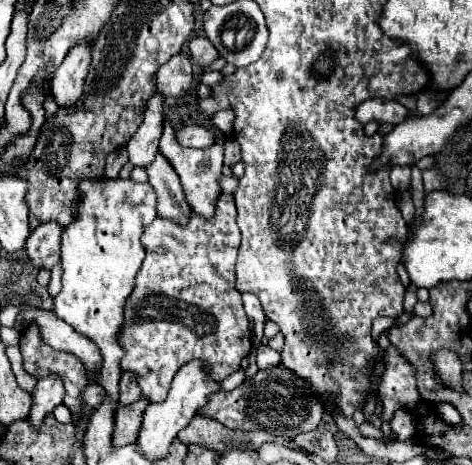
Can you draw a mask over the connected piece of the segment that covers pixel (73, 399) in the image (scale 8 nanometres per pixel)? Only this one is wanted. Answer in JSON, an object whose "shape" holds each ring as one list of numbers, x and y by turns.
{"shape":[[31,323,29,327,25,327,21,331,19,347,21,347,21,355,23,355,23,367,25,367,25,371,29,375,33,375,37,379,47,377,47,375,59,375,61,377,63,387,65,387,65,399,63,399,63,403,71,409,73,415,79,415,79,409,81,409,81,391,89,383,83,363,79,359,75,359,75,355,65,353,65,351,55,351,51,345,43,343,41,331,39,331,39,325,37,323]]}

